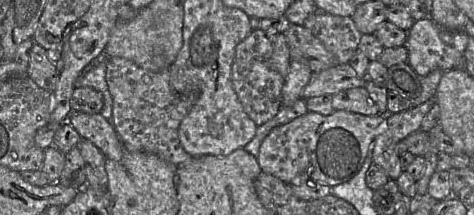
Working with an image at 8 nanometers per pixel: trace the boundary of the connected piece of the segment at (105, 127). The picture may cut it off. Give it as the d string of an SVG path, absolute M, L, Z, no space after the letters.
M72 112L68 122L79 135L93 142L107 159L119 161L125 152L112 123L99 114Z

